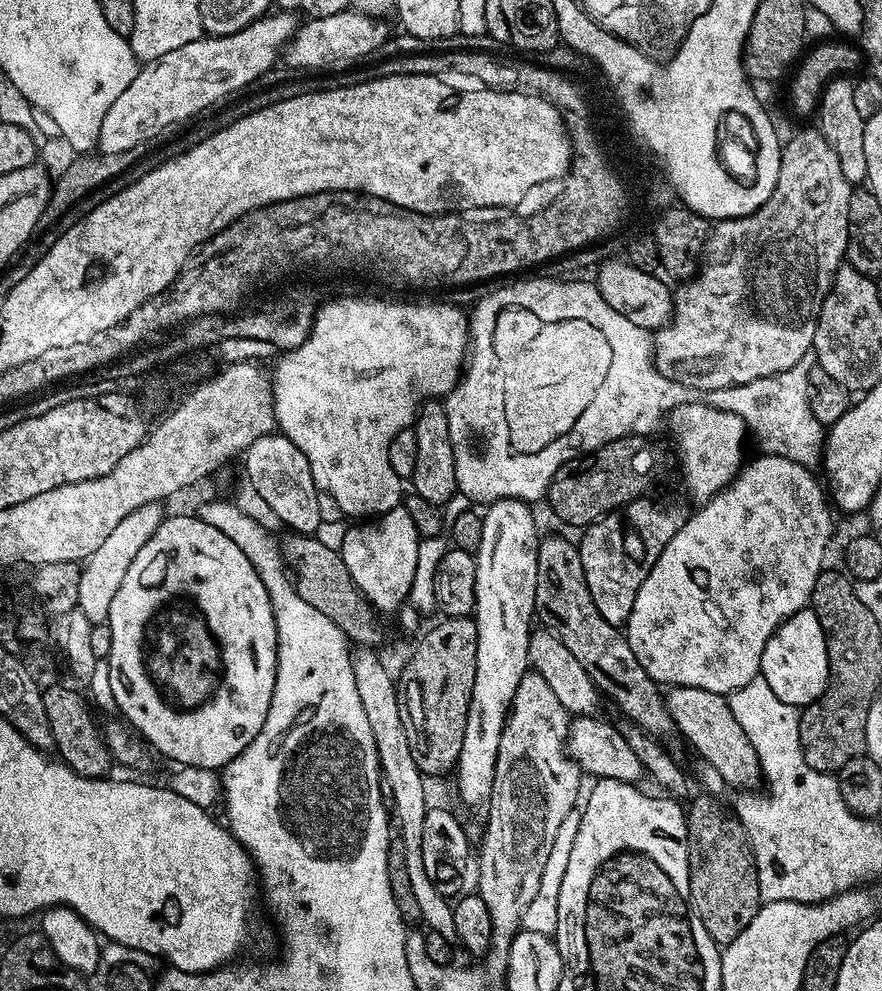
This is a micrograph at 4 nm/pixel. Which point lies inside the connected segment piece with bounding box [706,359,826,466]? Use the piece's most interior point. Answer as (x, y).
(775, 408)

